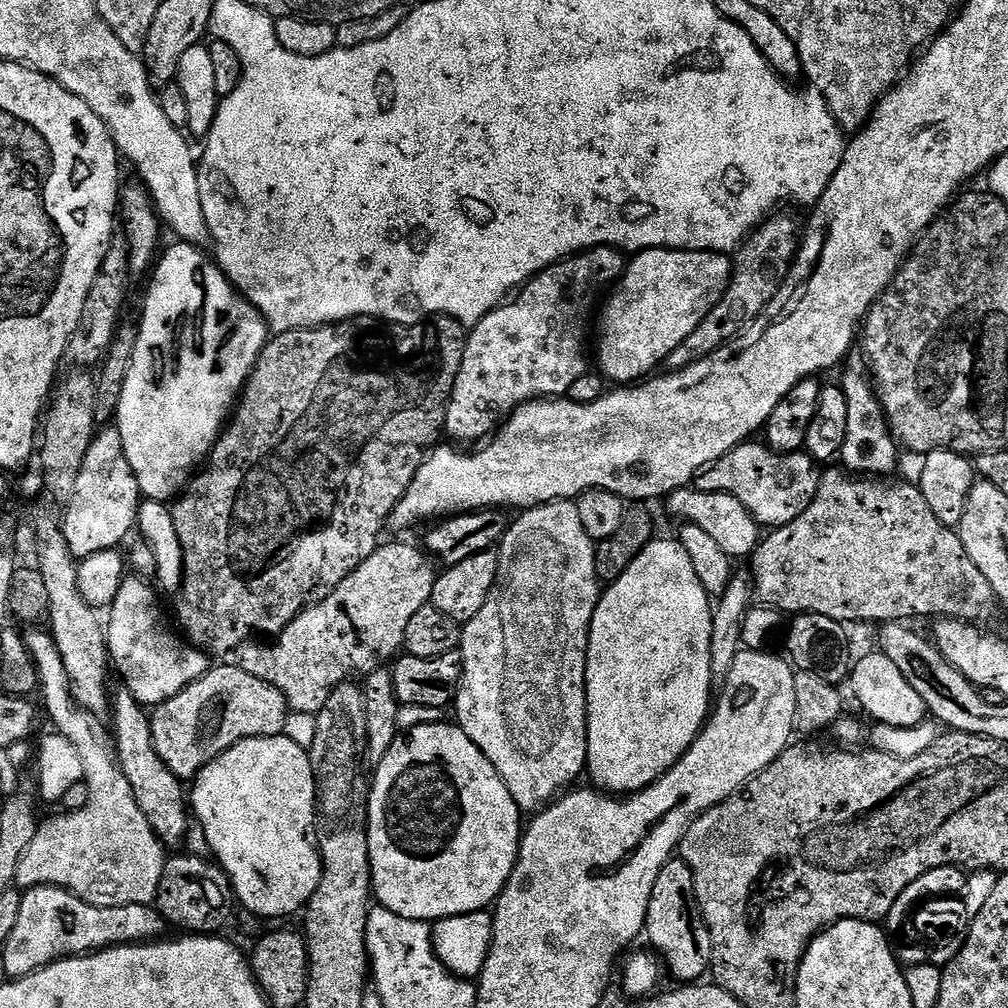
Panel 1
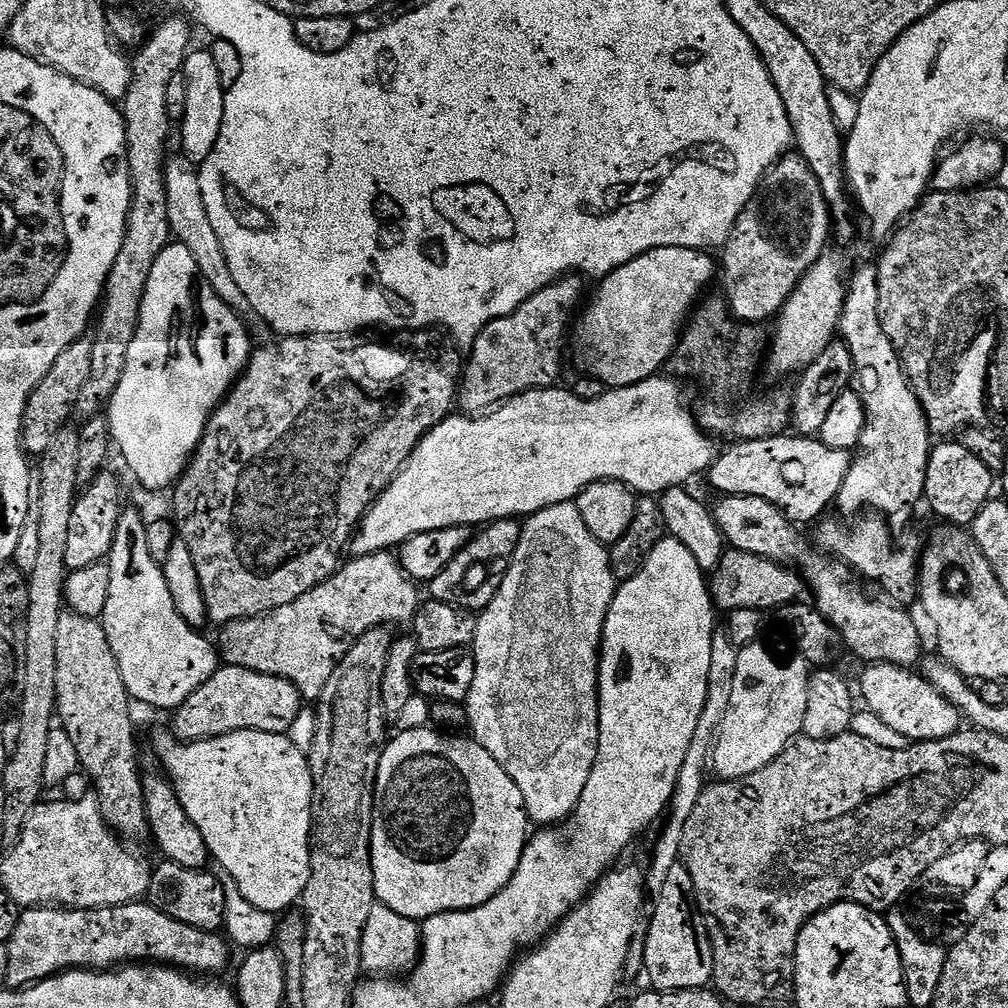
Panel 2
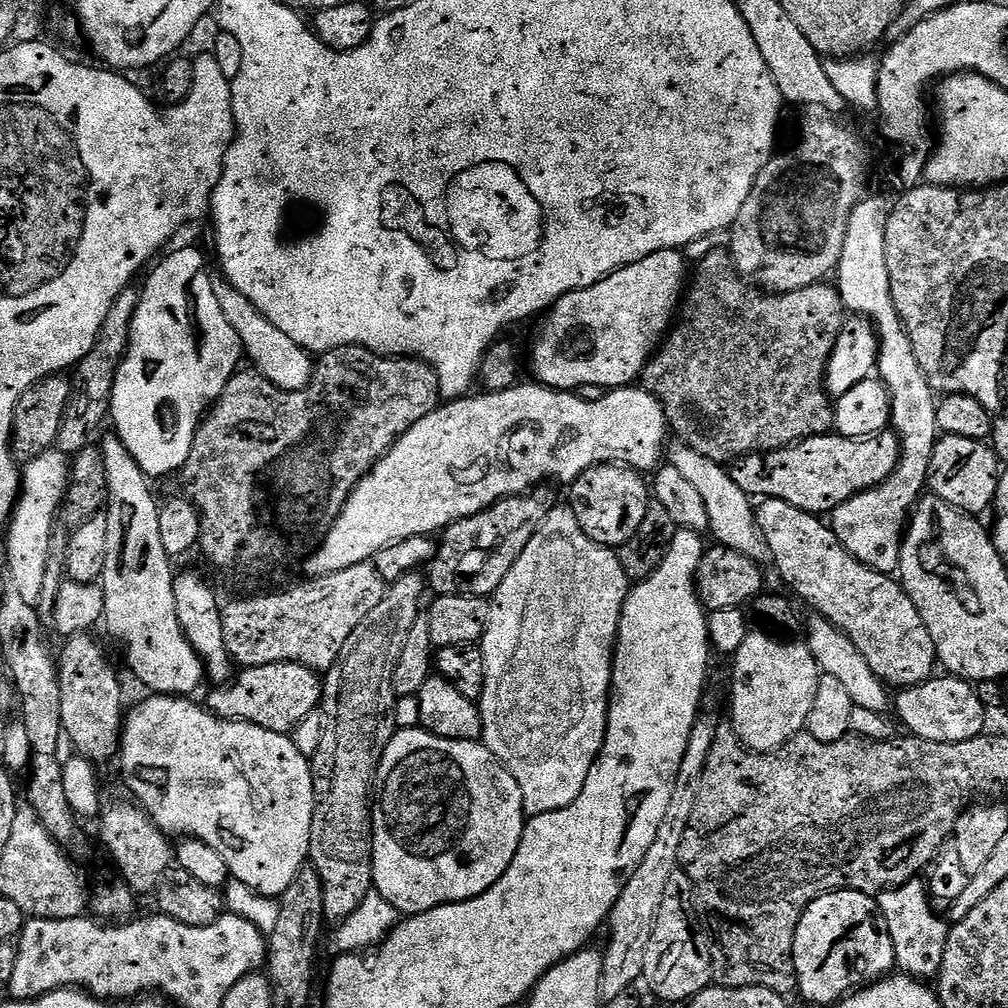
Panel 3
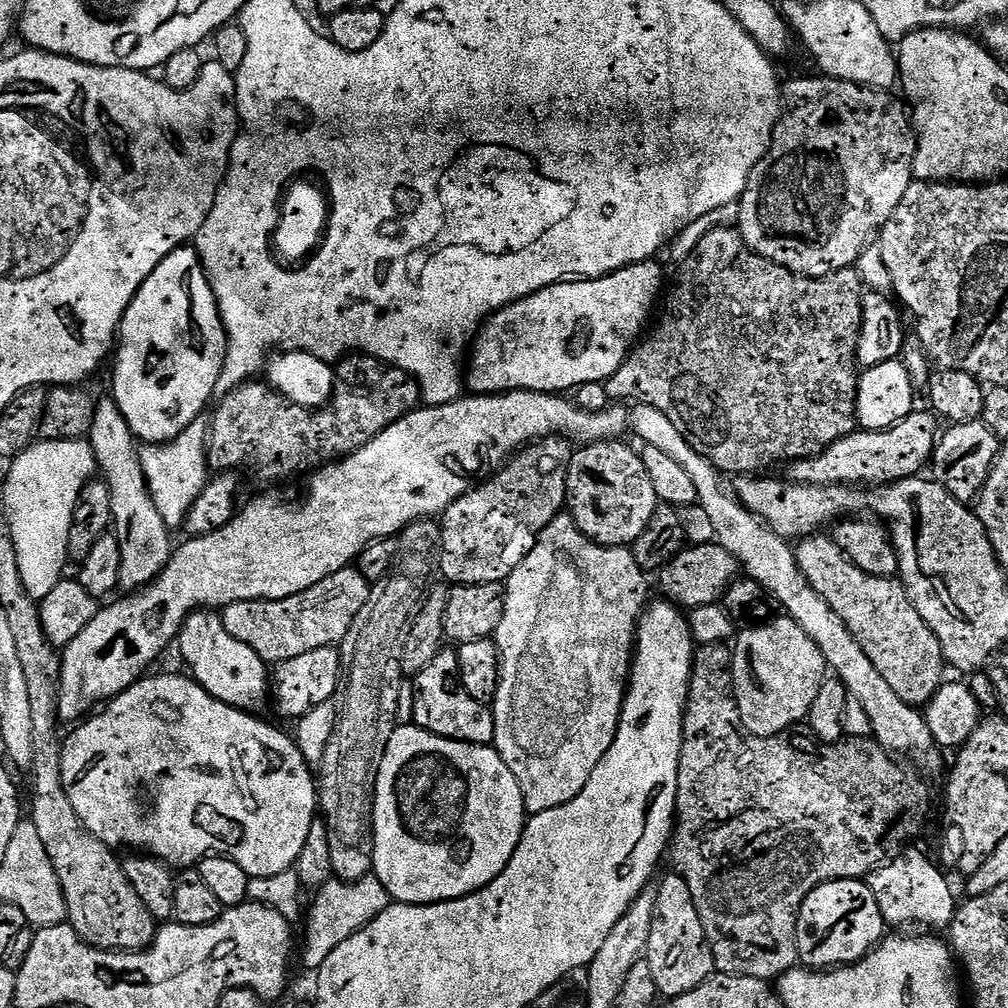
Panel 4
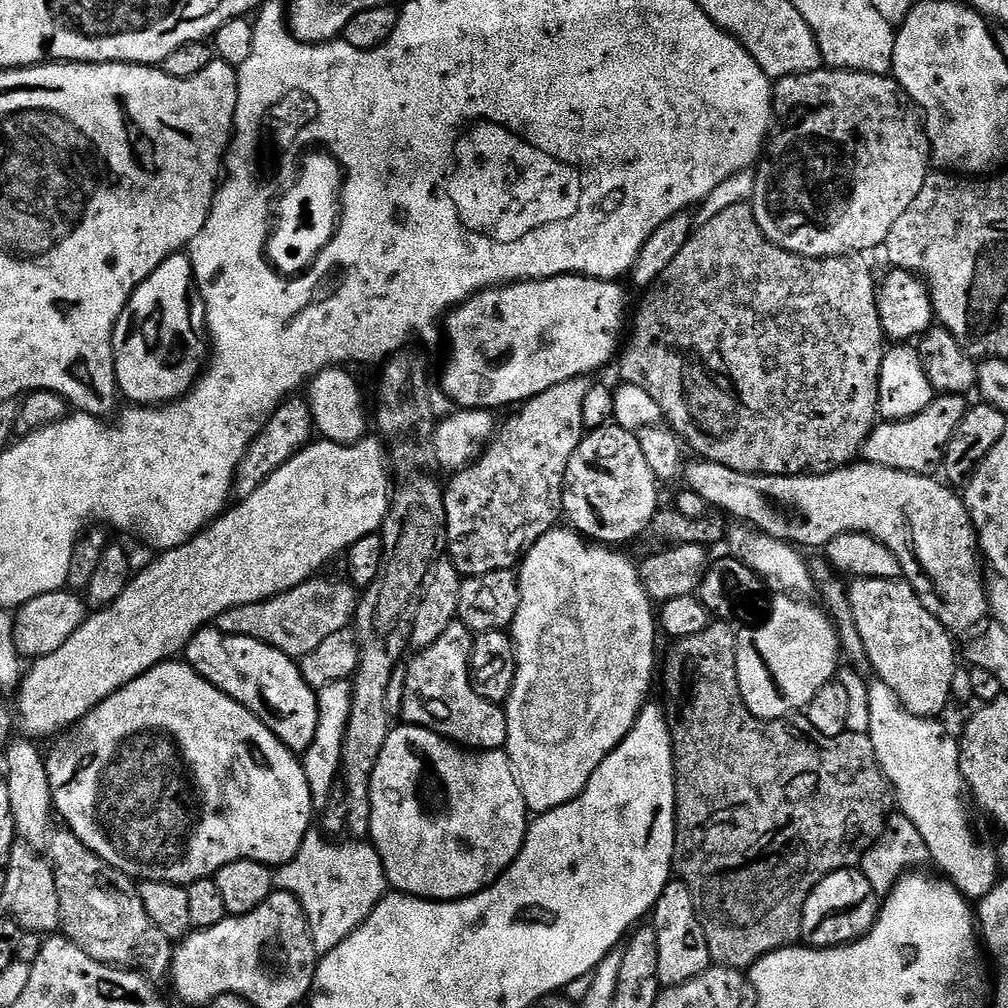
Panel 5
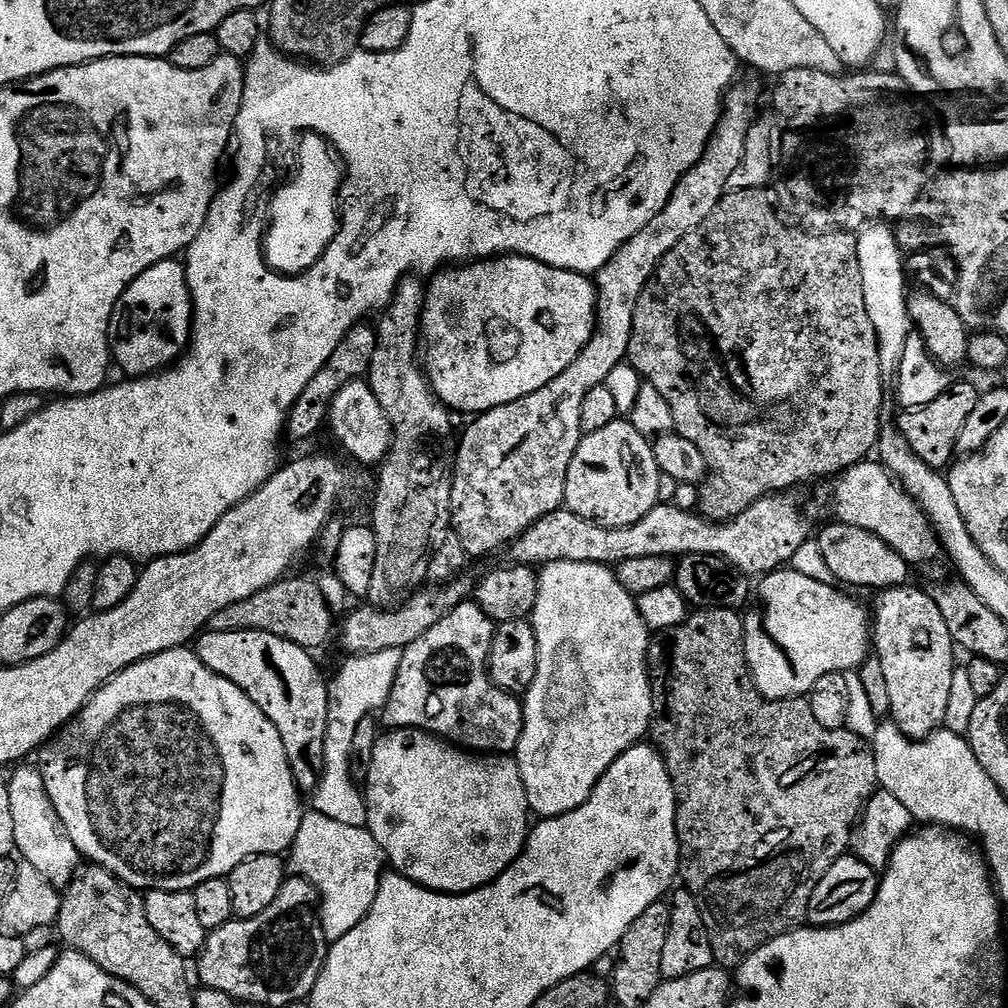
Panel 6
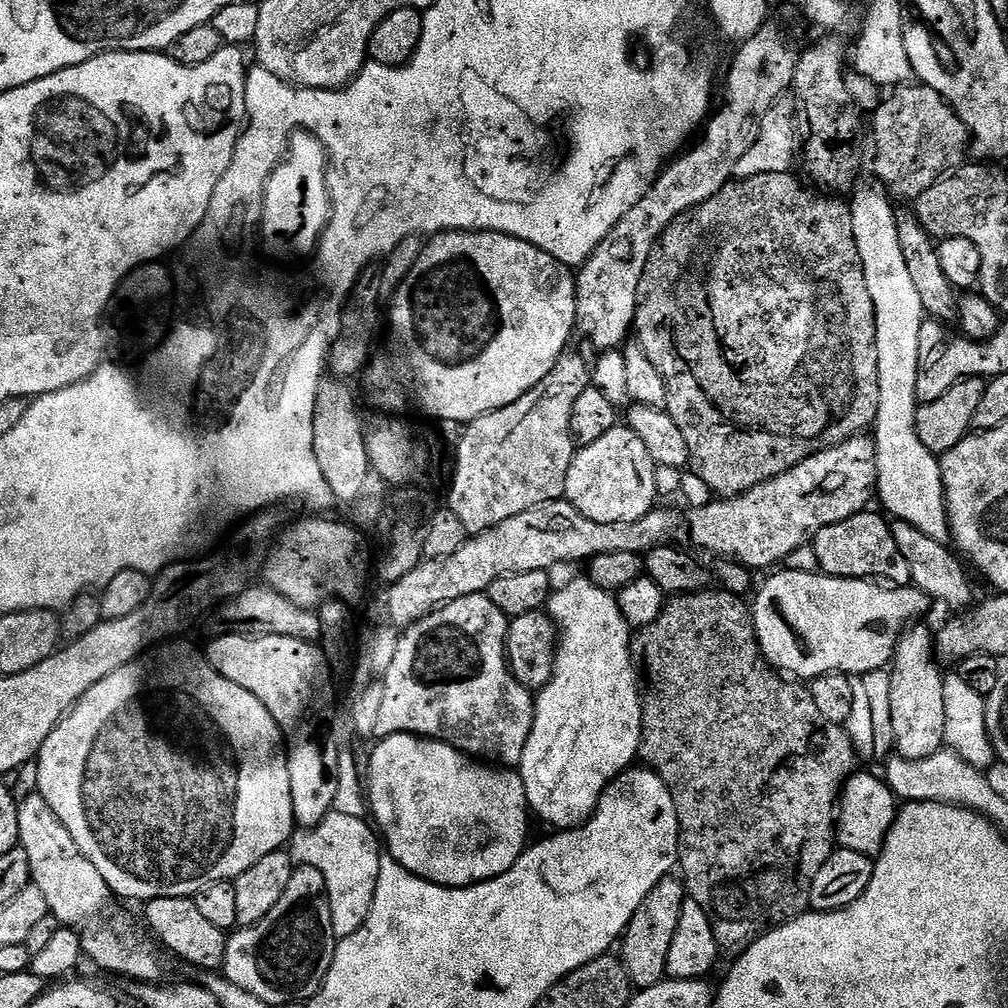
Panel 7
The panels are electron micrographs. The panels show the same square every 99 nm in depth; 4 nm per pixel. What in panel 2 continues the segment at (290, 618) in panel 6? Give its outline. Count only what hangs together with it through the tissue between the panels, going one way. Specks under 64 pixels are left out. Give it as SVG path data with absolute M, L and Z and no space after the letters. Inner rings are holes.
M391 551L349 559L326 582L302 598L262 616L242 618L219 629L218 655L227 666L286 678L308 702L319 701L326 682L346 654L372 628L407 625L422 603L417 581L404 573Z

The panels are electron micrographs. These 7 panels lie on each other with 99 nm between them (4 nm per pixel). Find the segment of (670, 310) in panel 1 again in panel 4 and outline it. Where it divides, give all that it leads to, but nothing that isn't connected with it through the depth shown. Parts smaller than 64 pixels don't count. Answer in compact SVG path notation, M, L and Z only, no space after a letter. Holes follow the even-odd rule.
M655 259L643 260L640 264L619 268L609 276L561 280L559 284L551 284L518 302L507 304L501 312L492 313L474 337L467 387L477 396L505 392L568 394L583 384L605 383L624 365L636 347L652 307L655 304L657 307L665 291L664 272L656 263Z

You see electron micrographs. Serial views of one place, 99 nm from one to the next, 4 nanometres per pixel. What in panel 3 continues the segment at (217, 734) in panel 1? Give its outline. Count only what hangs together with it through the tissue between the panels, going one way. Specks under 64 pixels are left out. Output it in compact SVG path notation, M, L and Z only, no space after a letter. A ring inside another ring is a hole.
M278 662L257 668L244 668L226 684L213 687L206 699L209 712L224 720L244 720L266 730L291 734L312 712L321 707L324 686L321 677L305 664Z

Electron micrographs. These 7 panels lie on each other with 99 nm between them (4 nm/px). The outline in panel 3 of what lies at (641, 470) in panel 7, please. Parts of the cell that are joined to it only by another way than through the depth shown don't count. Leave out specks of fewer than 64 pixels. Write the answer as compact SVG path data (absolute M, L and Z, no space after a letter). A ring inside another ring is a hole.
M598 464L586 470L570 485L570 506L578 518L578 526L594 542L605 544L613 550L619 549L642 526L650 503L650 484L635 468L622 464Z

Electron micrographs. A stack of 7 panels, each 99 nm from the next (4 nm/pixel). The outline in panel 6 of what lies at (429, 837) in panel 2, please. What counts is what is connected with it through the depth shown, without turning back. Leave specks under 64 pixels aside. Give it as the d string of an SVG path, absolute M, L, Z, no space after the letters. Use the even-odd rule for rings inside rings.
M398 728L388 730L379 737L374 746L374 758L370 767L369 778L366 783L366 803L368 805L368 831L378 842L387 863L401 876L410 878L415 884L428 888L431 892L446 892L459 894L473 892L492 884L504 873L515 860L524 852L524 844L530 835L530 809L526 790L522 782L522 774L518 770L515 759L508 754L477 754L465 750L433 733L423 732L421 728Z

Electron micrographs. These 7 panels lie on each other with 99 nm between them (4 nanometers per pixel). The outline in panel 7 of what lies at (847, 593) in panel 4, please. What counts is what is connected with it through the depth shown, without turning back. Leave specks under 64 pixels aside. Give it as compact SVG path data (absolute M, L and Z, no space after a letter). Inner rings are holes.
M916 622L901 635L896 643L896 654L890 665L890 705L891 721L894 722L894 738L896 739L895 755L902 760L921 760L930 758L930 754L941 751L945 747L946 734L946 697L943 693L945 673L940 672L941 665L936 659L934 632L924 622Z

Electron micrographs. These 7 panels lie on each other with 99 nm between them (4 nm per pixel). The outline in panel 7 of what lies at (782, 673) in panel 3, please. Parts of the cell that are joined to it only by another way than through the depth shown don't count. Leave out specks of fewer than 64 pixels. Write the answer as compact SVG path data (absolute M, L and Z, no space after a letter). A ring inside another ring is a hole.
M776 570L769 576L772 577L761 586L760 593L759 588L755 593L756 604L752 608L760 653L773 668L804 682L811 682L827 672L863 677L867 672L887 669L896 654L896 643L902 633L923 617L920 615L930 604L927 592L920 592L911 586L885 586L871 579L851 580L841 576L826 576L819 571L787 570Z

